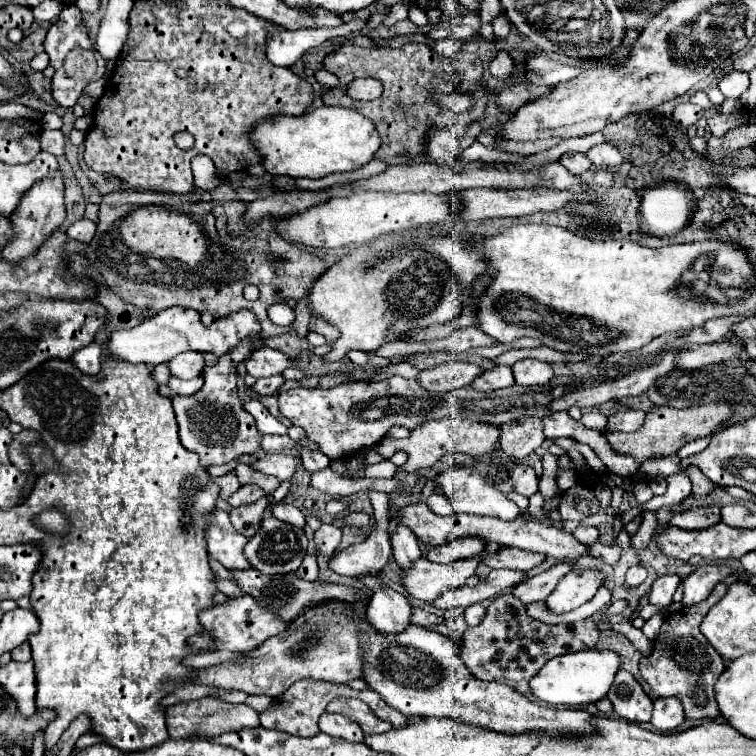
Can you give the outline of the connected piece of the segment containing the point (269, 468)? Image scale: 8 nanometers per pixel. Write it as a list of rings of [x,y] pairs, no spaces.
[[[271,453],[271,455],[263,455],[253,469],[265,473],[265,475],[273,475],[279,481],[291,481],[293,473],[297,471],[297,455],[295,453]]]

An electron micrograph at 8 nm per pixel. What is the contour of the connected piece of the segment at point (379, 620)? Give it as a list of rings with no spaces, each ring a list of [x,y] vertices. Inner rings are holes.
[[[359,577],[371,589],[367,621],[377,633],[403,633],[411,625],[411,603],[405,595],[385,587],[377,577]]]

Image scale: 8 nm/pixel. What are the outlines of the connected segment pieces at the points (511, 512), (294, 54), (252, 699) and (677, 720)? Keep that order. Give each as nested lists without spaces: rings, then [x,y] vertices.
[[[451,467],[439,473],[439,483],[455,513],[489,515],[503,521],[519,517],[517,505],[499,489],[487,485],[475,467]]]
[[[353,19],[339,27],[327,27],[327,29],[301,29],[301,31],[289,31],[273,27],[269,45],[267,45],[267,57],[273,65],[279,67],[293,67],[307,51],[321,45],[323,41],[331,37],[345,37],[349,33],[357,33],[367,25],[367,19]]]
[[[249,695],[247,697],[247,701],[245,703],[249,703],[255,711],[267,711],[269,707],[271,707],[271,697],[263,697],[263,695]]]
[[[657,699],[655,701],[651,725],[657,731],[661,731],[661,733],[673,731],[683,721],[685,721],[685,715],[683,715],[683,709],[681,709],[681,701],[677,701],[677,699]]]

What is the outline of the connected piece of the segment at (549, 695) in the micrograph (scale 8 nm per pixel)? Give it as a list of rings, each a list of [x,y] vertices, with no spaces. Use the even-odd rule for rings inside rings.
[[[581,651],[581,653],[567,653],[561,657],[551,659],[531,681],[531,693],[553,705],[553,707],[575,707],[575,705],[589,705],[597,703],[599,699],[607,697],[617,671],[621,669],[621,655],[615,651]]]

